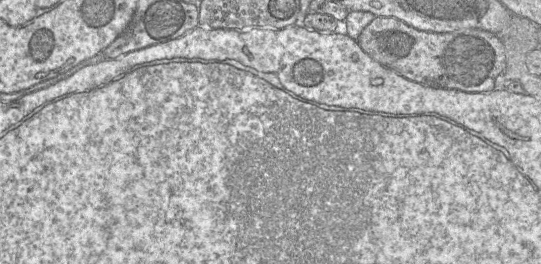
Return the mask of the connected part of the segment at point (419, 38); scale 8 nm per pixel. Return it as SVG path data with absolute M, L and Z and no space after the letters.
M376 17L357 39L362 50L375 61L408 80L446 89L468 93L503 90L507 85L504 75L506 51L499 36L480 29L460 29L450 33L434 33L416 30L394 17Z

